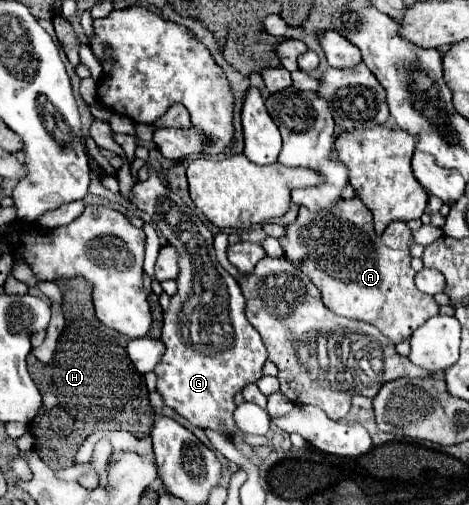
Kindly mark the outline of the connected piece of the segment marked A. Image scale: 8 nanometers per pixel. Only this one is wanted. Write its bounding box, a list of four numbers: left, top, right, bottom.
[279,198,439,344]

